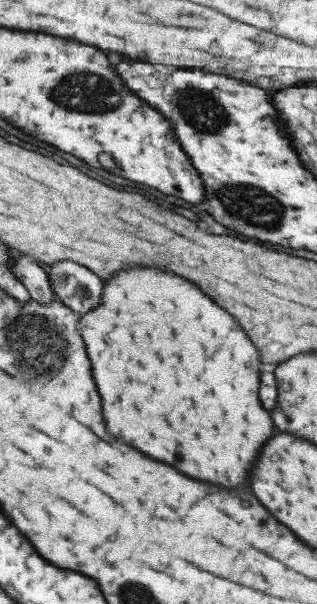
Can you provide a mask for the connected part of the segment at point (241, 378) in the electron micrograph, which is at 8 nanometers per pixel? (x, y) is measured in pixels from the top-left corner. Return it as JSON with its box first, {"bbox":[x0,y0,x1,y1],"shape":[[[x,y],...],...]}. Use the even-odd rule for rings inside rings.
{"bbox":[78,267,272,487],"shape":[[[132,267],[126,271],[116,273],[112,279],[106,281],[104,287],[104,297],[100,305],[82,314],[78,329],[86,341],[86,347],[90,349],[90,359],[94,365],[94,377],[98,381],[98,389],[102,393],[102,399],[106,401],[106,425],[110,425],[110,433],[116,437],[122,437],[130,441],[136,449],[142,449],[150,457],[158,457],[160,461],[166,461],[170,465],[178,465],[182,473],[190,473],[190,477],[198,477],[200,481],[208,481],[214,485],[224,485],[224,487],[244,487],[246,475],[250,471],[250,465],[262,447],[264,439],[272,435],[272,421],[268,413],[260,407],[258,401],[258,381],[260,381],[260,360],[258,360],[258,350],[256,346],[244,335],[242,328],[235,319],[222,307],[218,307],[212,299],[208,299],[192,281],[182,279],[172,273],[164,273],[154,267]]]}

